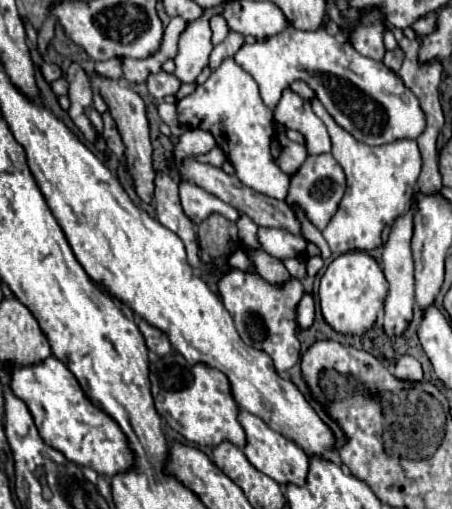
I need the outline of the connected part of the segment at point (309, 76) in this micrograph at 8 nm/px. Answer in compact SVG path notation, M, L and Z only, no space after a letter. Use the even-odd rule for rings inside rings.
M289 26L289 30L265 42L243 44L237 52L237 64L259 84L261 98L271 110L275 110L283 90L291 82L307 82L333 120L363 144L381 146L401 138L415 140L425 130L425 114L419 100L397 72L383 62L361 56L341 32L333 36L325 28L303 32Z

